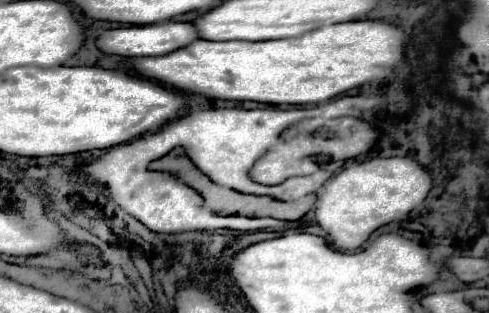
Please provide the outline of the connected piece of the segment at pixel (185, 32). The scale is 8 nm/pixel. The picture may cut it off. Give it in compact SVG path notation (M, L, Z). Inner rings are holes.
M156 23L156 25L144 25L144 27L120 27L120 29L108 29L102 31L96 39L96 47L110 55L120 57L154 57L154 55L166 55L170 51L176 51L184 47L186 43L192 43L198 39L194 27L190 23Z

